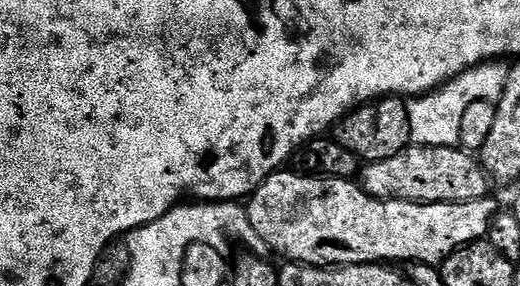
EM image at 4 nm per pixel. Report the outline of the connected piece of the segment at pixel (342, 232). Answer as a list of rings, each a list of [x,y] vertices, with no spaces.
[[[282,168],[272,174],[247,199],[251,228],[255,228],[266,247],[269,245],[275,253],[282,254],[289,264],[340,268],[425,262],[428,266],[437,266],[455,251],[482,241],[485,233],[493,230],[493,221],[499,212],[493,196],[470,202],[384,202],[381,198],[372,198],[360,184],[348,178],[322,178],[290,170]]]

